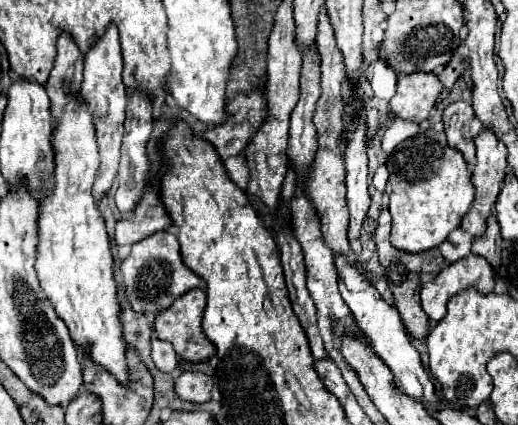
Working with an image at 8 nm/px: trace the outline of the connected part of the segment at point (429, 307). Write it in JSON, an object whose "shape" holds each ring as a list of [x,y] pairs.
{"shape":[[[472,253],[446,265],[434,281],[422,287],[422,309],[428,319],[438,323],[446,315],[448,299],[464,289],[476,289],[478,293],[490,293],[494,289],[494,271],[482,257],[474,257]]]}

